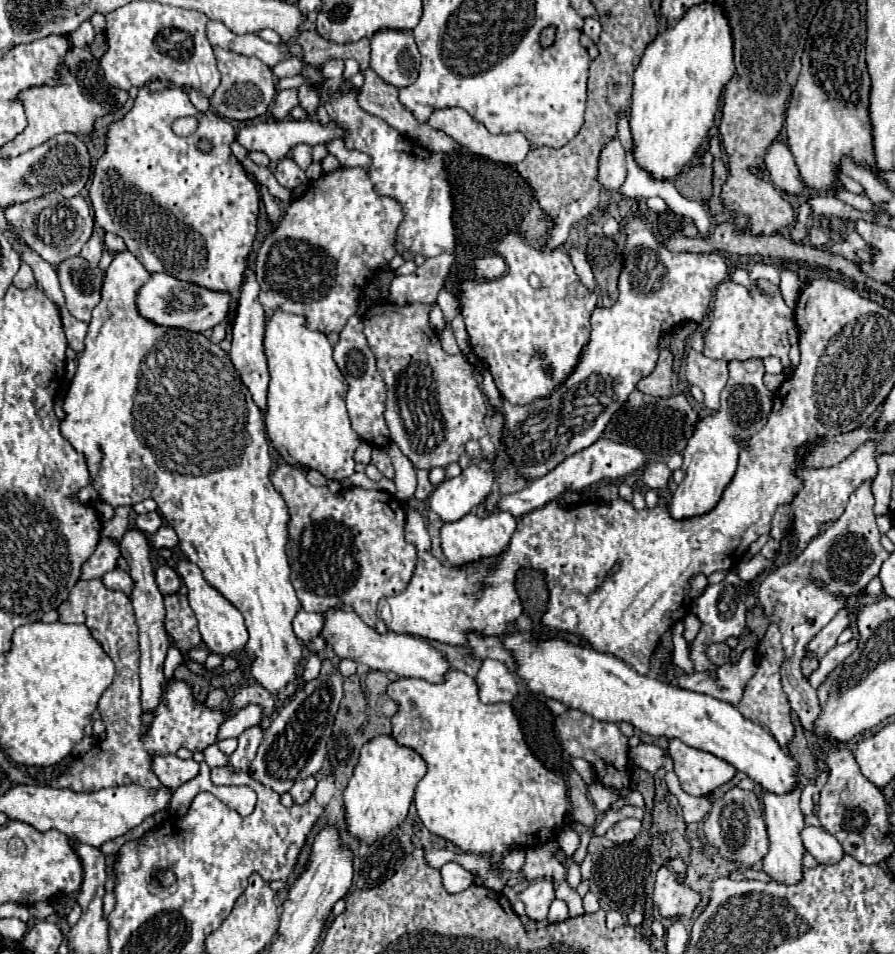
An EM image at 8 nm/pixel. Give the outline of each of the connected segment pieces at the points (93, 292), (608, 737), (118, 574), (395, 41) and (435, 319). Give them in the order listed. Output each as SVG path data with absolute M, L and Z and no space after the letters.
M82 256L66 258L56 268L58 280L66 298L68 312L84 322L90 322L94 306L100 302L104 274Z
M568 708L564 714L554 716L556 728L560 732L560 742L562 748L568 756L580 756L586 762L592 764L596 780L602 782L602 786L616 790L618 798L610 806L612 810L622 810L628 806L628 796L630 796L630 760L628 760L628 738L620 732L618 724L614 722L600 722L580 710Z
M114 568L114 570L110 570L110 572L106 572L104 576L102 576L102 582L104 582L104 586L108 588L108 590L122 590L122 592L126 592L126 594L130 594L132 592L132 578L130 578L130 582L128 582L128 572L124 572L124 570L120 570L120 568Z
M380 30L370 38L372 70L390 86L406 88L418 78L420 54L412 32Z
M434 304L434 308L432 308L432 312L430 312L430 326L440 334L442 330L444 330L444 326L446 326L446 322L444 322L444 316L442 316L442 310Z

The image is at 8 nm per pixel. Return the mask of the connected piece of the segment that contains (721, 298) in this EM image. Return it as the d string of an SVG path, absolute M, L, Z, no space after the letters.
M724 280L714 296L714 310L710 328L704 336L704 350L708 358L714 360L746 360L746 358L766 358L766 356L778 356L783 363L783 372L790 369L788 344L788 328L794 324L794 310L786 306L784 298L780 294L768 296L760 288L752 288L752 292L746 286L734 284L730 280Z

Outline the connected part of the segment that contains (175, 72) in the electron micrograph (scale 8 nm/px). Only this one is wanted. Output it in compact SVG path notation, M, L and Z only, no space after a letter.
M130 2L106 14L104 34L106 34L108 50L100 58L100 66L104 70L106 82L110 82L110 86L114 88L128 92L132 86L142 88L152 80L160 80L160 82L170 82L174 86L198 90L200 94L206 94L206 98L210 98L216 86L220 84L220 74L216 70L216 58L212 52L212 44L206 38L206 22L208 18L198 10L166 6L160 2Z

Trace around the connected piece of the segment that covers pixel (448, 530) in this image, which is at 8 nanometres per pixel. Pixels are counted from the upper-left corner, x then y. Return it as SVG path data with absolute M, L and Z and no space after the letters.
M496 510L484 518L470 512L456 522L444 522L442 524L442 528L440 528L440 542L442 544L440 546L442 546L446 560L452 566L460 566L460 564L484 558L484 556L496 556L502 550L506 550L514 530L516 530L516 518L506 510Z

